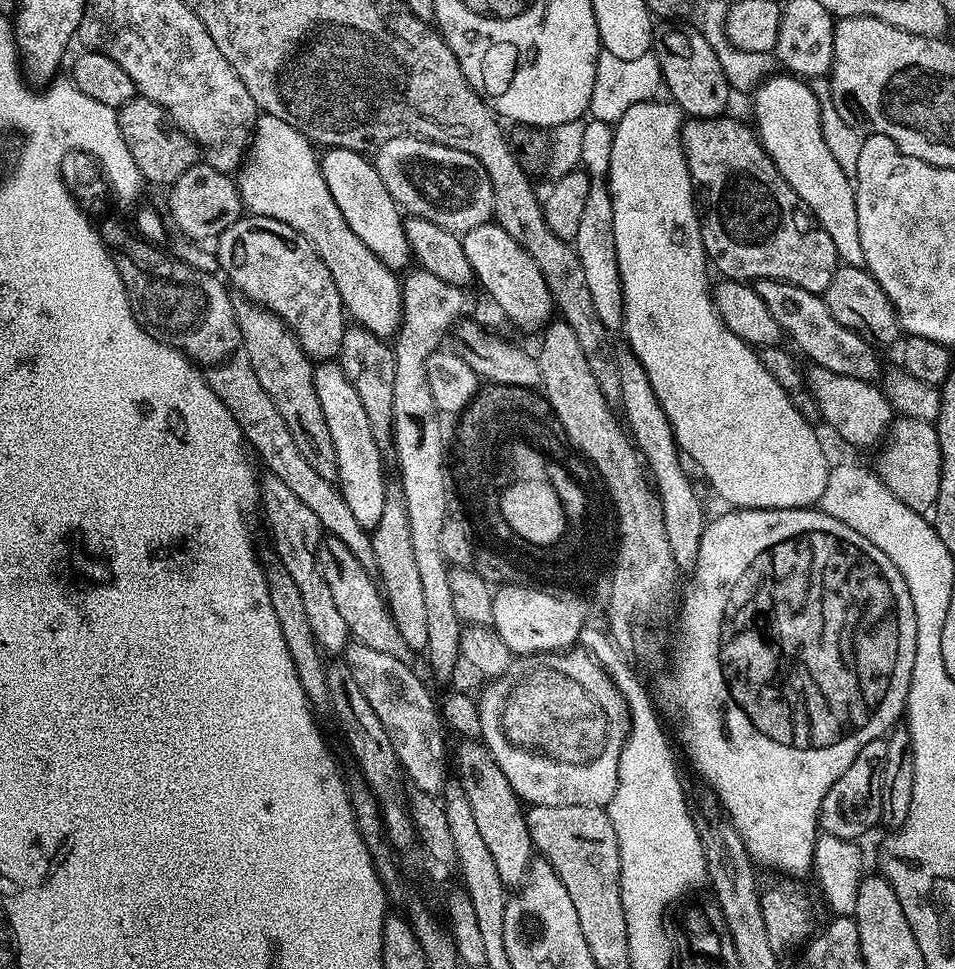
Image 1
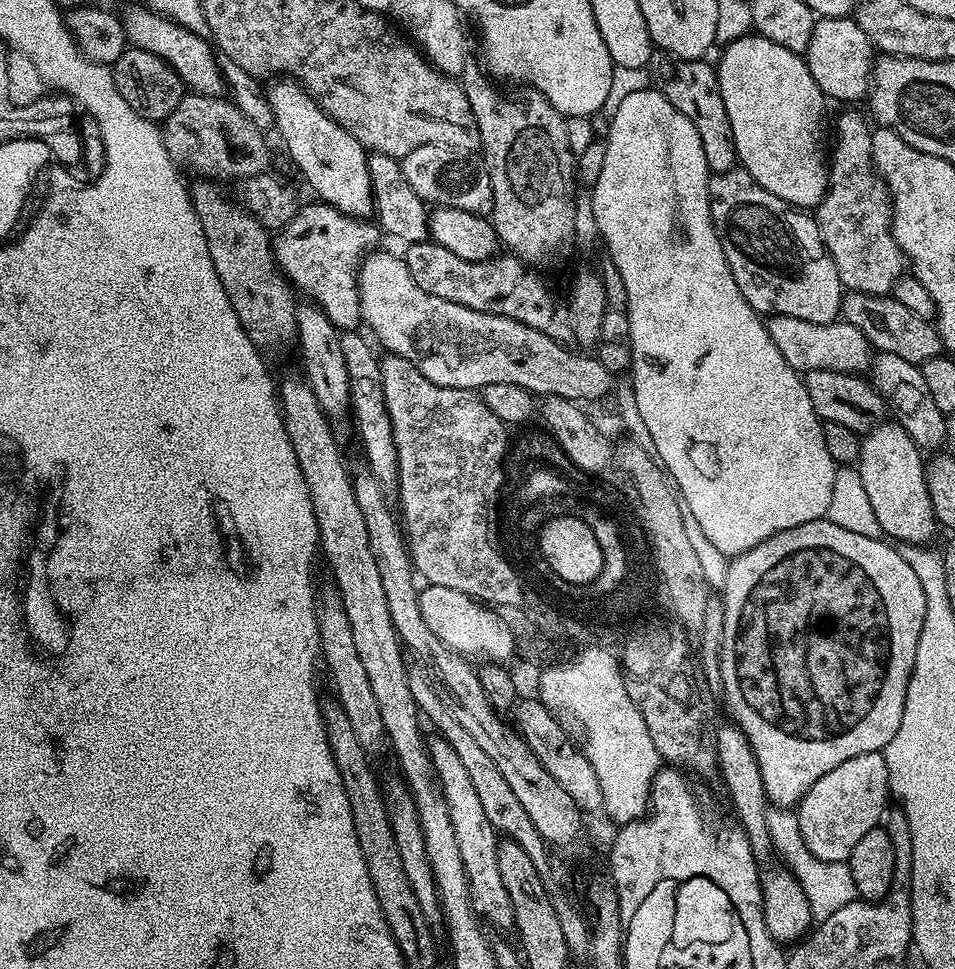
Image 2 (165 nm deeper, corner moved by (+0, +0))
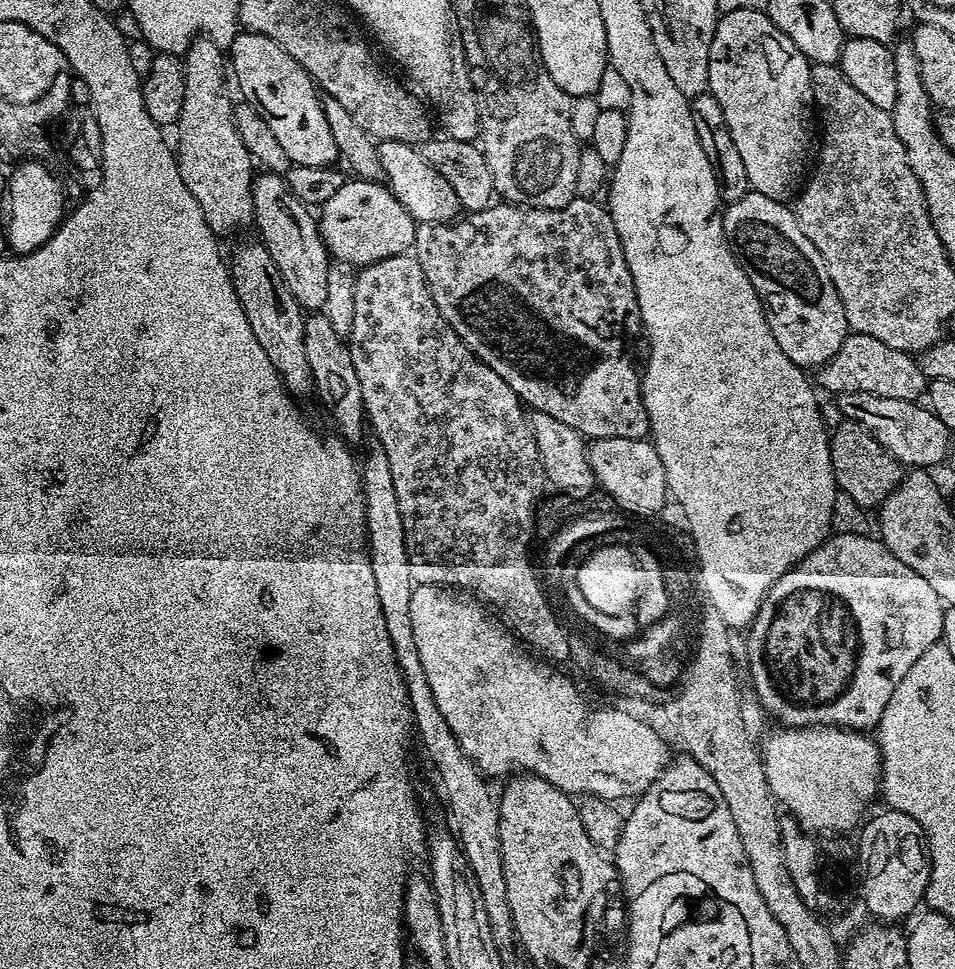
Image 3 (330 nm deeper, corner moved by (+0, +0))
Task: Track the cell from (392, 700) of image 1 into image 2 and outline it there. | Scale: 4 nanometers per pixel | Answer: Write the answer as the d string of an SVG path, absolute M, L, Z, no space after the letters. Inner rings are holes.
M443 738L435 739L428 740L428 753L442 794L446 798L446 806L450 810L450 822L454 822L454 834L458 837L458 848L462 853L468 881L472 887L474 907L477 913L485 921L488 919L494 927L515 929L514 906L510 903L510 894L506 894L502 873L498 871L499 841L496 828L486 818L486 814L482 814L482 802L478 799L478 794L474 794L470 774L466 774L466 766L458 762L458 754L454 754L454 750Z

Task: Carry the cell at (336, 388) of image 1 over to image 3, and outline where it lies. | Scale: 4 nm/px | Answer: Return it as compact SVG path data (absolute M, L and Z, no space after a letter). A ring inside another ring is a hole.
M264 170L252 182L252 215L254 228L260 231L259 243L264 245L270 258L274 258L274 266L278 266L282 282L286 282L286 290L294 294L301 309L323 309L330 257L313 209L292 193L283 175Z

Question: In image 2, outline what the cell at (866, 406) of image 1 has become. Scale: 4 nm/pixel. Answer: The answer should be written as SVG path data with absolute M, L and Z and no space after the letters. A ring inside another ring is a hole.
M900 423L880 424L861 439L858 471L862 486L866 486L866 498L870 498L881 533L893 541L900 540L896 542L901 545L927 545L928 539L938 532L936 511L924 477L925 467L922 449Z

